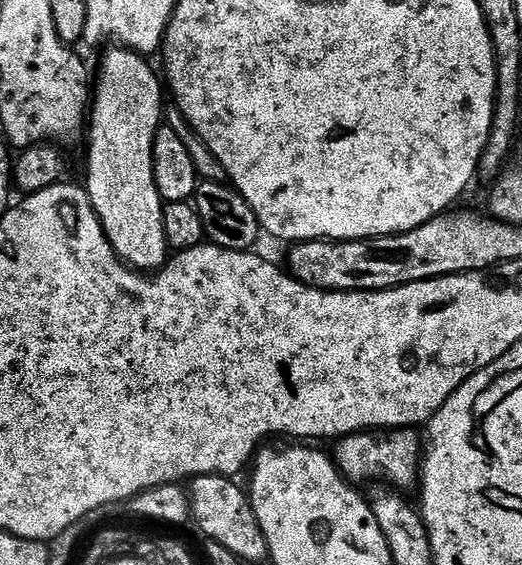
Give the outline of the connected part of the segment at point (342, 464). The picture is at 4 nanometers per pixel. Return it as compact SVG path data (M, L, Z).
M414 428L401 430L388 430L381 434L378 432L363 432L361 434L349 434L337 439L333 443L332 457L338 471L351 484L358 482L374 482L377 478L383 478L383 483L394 488L406 488L419 481L420 459L424 454L424 442L418 439L419 431Z

